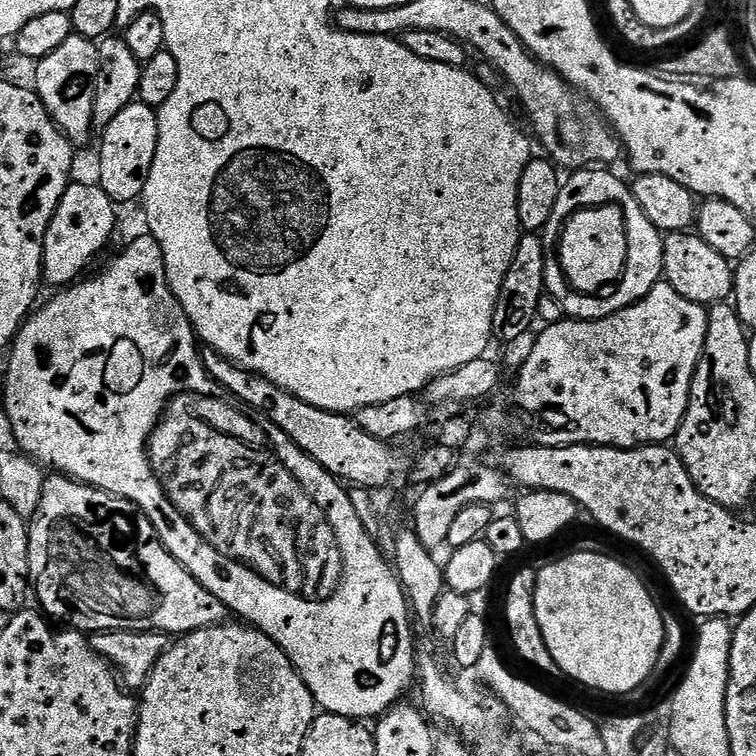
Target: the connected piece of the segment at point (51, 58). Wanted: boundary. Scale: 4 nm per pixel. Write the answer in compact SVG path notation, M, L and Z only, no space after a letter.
M77 34L66 38L66 42L62 42L62 46L58 46L58 50L54 50L54 54L46 54L46 58L42 58L35 65L36 84L34 83L34 91L40 97L40 101L46 106L46 110L50 114L52 121L60 127L60 133L73 146L90 143L92 135L94 135L92 119L94 118L94 98L96 97L96 79L98 78L99 65L99 43Z

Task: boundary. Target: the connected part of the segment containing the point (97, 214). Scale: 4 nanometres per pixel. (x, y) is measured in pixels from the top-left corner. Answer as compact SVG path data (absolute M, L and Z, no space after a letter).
M69 183L62 194L44 239L43 279L47 283L49 280L56 290L77 283L89 271L88 263L107 246L116 228L117 205L100 189L99 183L76 183Z

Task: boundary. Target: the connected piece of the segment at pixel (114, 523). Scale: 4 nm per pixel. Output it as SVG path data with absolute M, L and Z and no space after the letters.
M52 474L44 481L44 489L38 502L38 510L30 518L28 524L28 574L31 587L34 589L34 600L41 604L45 617L59 622L64 626L71 626L75 631L85 634L93 632L113 632L114 630L126 630L127 632L162 632L165 634L187 634L197 632L200 628L209 628L215 624L225 623L229 619L228 607L210 590L206 590L197 580L182 567L171 554L166 550L166 546L158 538L150 518L142 514L142 510L136 504L131 504L126 498L110 494L101 488L95 488L89 484L80 484L77 480L72 480L69 476Z

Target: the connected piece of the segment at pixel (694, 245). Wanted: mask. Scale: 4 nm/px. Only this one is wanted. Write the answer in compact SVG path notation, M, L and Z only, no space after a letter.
M691 231L670 232L664 236L664 274L663 279L682 298L695 304L711 306L725 303L733 295L736 286L736 274L733 261L728 260L714 246Z

